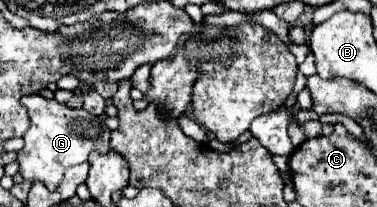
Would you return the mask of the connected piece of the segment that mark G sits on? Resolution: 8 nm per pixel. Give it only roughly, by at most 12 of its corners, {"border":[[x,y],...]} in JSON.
{"border":[[23,97],[19,173],[55,191],[65,169],[111,151],[103,117]]}

